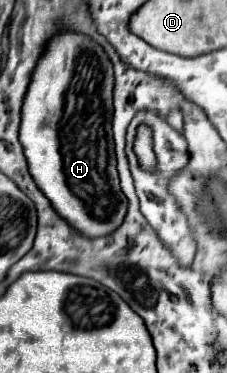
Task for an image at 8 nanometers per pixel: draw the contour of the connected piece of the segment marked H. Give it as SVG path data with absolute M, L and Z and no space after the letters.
M62 32L58 34L58 38L54 38L54 42L50 42L46 58L38 60L38 70L34 70L34 78L22 106L20 142L26 150L34 182L38 182L42 194L50 198L54 210L58 210L62 218L66 218L76 230L82 230L82 234L90 238L114 232L126 216L126 196L120 190L114 158L114 140L110 134L114 112L112 84L114 72L104 50L84 34Z

